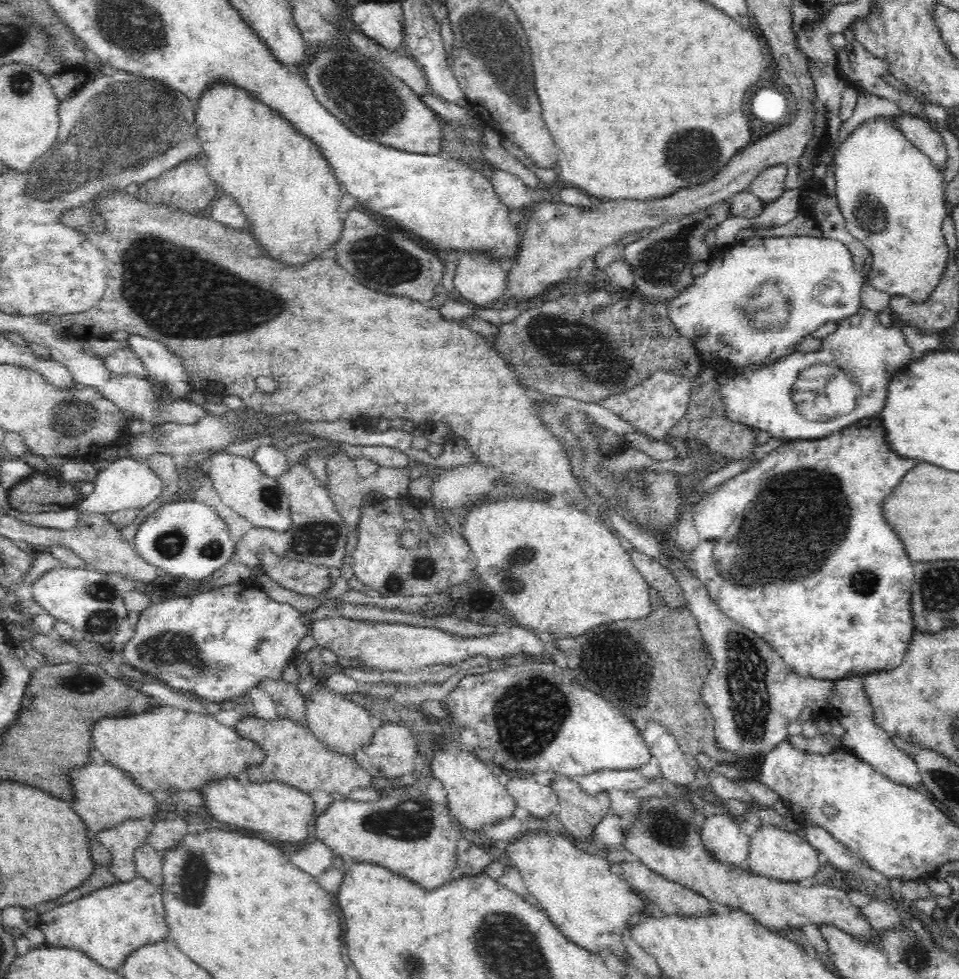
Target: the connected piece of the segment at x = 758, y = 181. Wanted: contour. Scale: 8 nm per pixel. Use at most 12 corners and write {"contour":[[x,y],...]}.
{"contour":[[788,164],[765,168],[748,191],[762,202],[774,202],[784,191]]}

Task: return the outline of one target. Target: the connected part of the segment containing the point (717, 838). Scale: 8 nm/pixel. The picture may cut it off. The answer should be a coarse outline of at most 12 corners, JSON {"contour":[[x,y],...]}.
{"contour":[[725,810],[706,818],[704,848],[720,862],[744,865],[750,837]]}

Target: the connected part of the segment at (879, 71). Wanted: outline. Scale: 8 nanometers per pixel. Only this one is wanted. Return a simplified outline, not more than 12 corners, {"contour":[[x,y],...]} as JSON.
{"contour":[[850,27],[837,73],[858,92],[895,102],[904,115],[922,103],[884,81],[888,63],[868,52]]}

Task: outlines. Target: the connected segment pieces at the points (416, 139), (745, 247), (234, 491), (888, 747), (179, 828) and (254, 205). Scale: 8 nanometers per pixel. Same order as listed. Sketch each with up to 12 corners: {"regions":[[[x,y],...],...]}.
{"regions":[[[356,48],[318,49],[305,80],[356,136],[440,154],[438,114]],[[845,244],[714,247],[667,303],[722,368],[774,364],[860,311]],[[224,452],[208,478],[254,527],[292,526],[289,498],[254,460]],[[864,675],[835,682],[845,750],[896,784],[922,786],[916,761],[874,723]],[[180,812],[174,820],[150,823],[146,842],[161,856],[189,833]],[[208,86],[201,156],[272,259],[340,239],[342,185],[253,94]]]}

